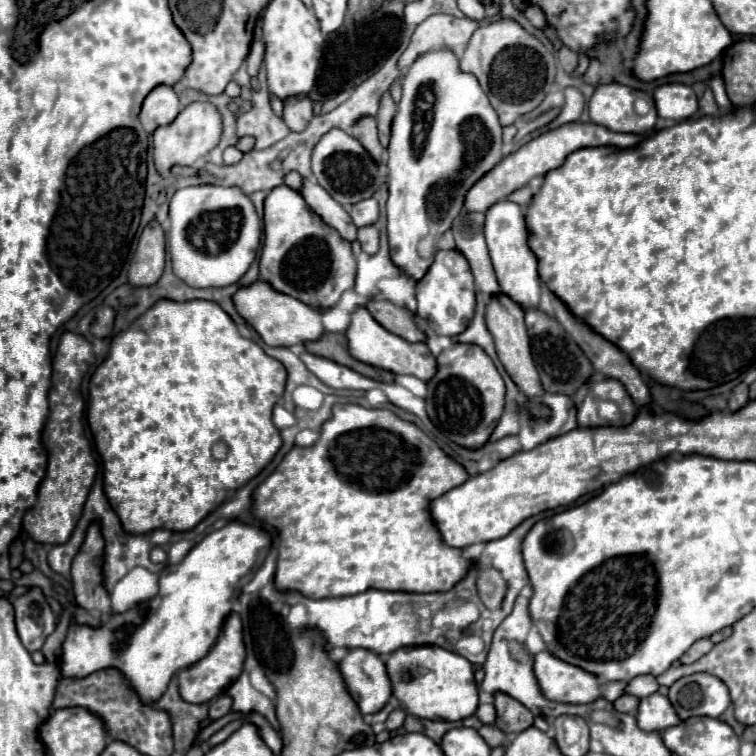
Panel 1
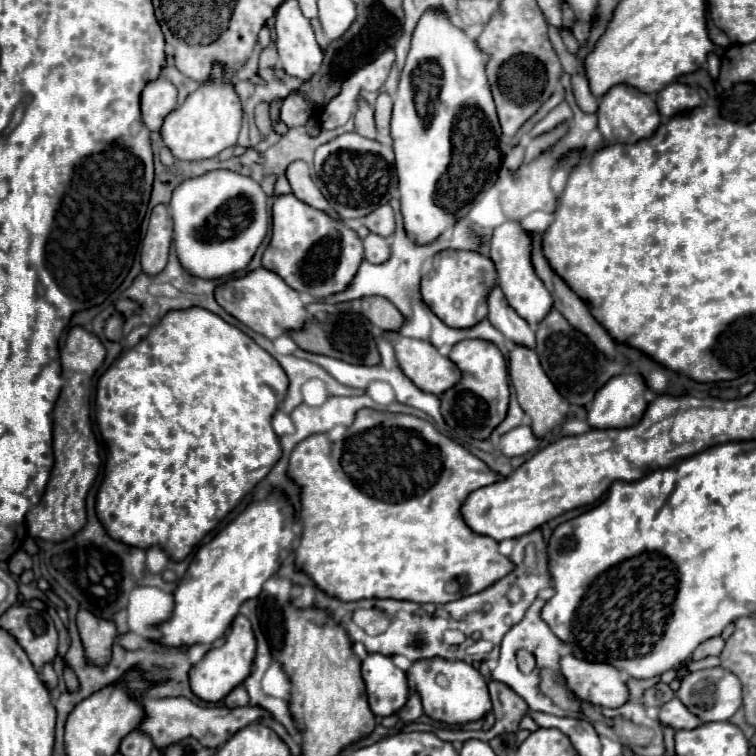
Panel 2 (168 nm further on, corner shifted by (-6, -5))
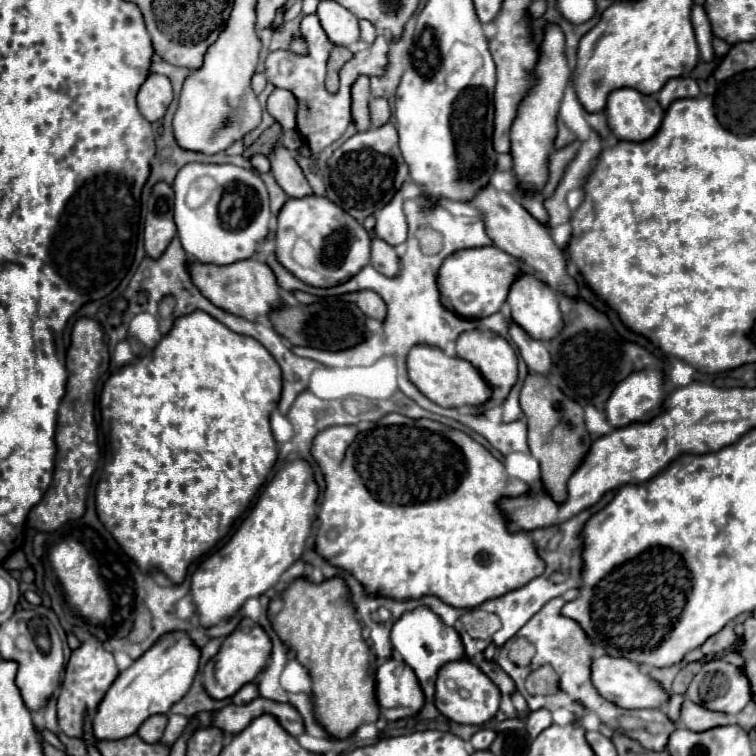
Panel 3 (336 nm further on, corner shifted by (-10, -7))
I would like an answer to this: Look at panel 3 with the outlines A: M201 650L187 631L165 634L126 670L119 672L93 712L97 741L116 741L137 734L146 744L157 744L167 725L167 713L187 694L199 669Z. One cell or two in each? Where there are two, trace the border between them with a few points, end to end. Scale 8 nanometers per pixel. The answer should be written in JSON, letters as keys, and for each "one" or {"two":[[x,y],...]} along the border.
{"A":{"two":[[166,715],[150,715],[137,728],[136,733]]}}

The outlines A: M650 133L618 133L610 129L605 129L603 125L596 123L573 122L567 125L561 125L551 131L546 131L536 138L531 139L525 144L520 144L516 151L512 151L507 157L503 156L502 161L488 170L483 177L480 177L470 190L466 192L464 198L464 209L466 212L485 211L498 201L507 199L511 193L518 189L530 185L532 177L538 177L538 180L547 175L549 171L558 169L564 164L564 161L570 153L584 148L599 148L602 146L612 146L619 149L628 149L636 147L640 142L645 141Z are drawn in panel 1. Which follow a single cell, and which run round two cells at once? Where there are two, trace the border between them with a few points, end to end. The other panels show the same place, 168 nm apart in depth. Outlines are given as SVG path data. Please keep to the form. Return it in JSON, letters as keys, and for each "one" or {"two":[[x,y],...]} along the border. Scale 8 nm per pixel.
{"A":"one"}

